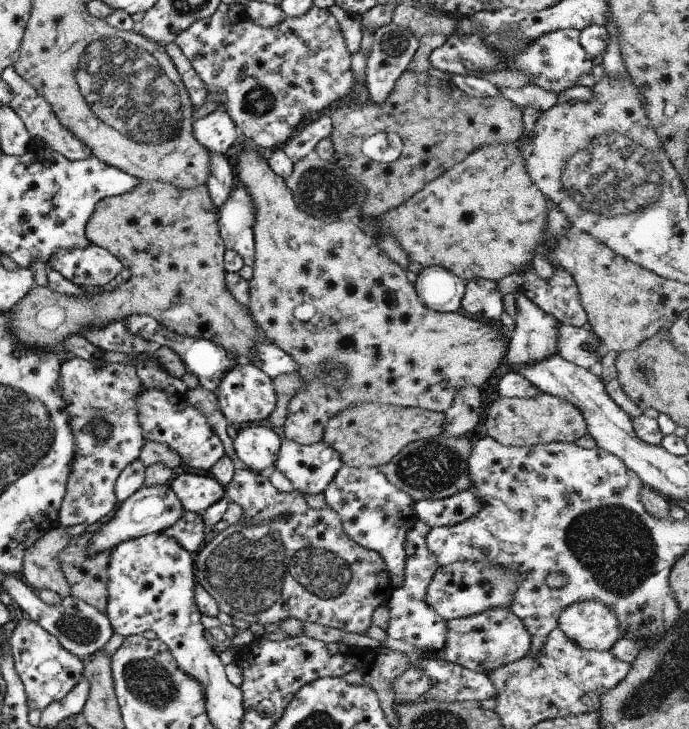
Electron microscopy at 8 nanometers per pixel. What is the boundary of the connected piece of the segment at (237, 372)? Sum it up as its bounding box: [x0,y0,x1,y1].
[214,362,277,427]

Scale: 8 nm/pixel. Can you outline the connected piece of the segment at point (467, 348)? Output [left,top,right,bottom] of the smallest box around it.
[234,147,510,445]

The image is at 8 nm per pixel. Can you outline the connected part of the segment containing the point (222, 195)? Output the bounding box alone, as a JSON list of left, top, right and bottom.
[207,154,234,210]

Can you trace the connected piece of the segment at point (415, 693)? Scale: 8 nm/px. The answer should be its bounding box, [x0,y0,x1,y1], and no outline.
[393,667,431,703]

